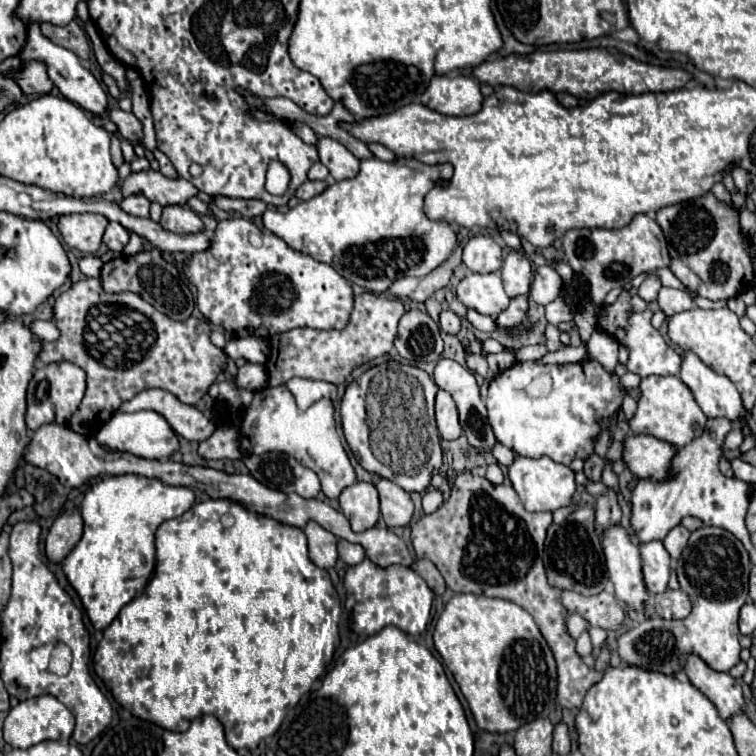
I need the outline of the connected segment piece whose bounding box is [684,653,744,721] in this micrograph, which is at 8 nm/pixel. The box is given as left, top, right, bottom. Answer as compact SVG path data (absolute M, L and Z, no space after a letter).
M690 653L684 663L684 671L694 687L698 687L718 709L722 719L730 719L732 715L744 709L742 687L734 687L734 677L730 673L714 671L702 661L698 655Z

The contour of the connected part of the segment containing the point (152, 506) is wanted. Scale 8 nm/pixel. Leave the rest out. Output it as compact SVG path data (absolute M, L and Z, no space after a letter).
M132 473L106 477L90 487L80 507L84 535L62 561L62 569L96 629L106 629L118 611L142 593L156 565L156 529L164 521L180 517L194 501L196 495L190 487L174 487Z

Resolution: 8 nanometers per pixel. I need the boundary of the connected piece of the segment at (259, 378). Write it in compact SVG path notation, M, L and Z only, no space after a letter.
M246 363L244 367L238 369L238 377L236 377L238 387L242 389L250 389L250 391L258 391L264 387L264 383L268 383L268 373L264 369L264 365L260 363Z

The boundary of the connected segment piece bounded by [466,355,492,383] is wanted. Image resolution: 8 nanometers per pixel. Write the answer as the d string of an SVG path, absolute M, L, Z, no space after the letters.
M468 355L468 357L466 357L466 363L468 363L468 369L470 369L470 371L478 373L486 383L490 383L492 371L488 369L488 363L486 363L484 357L480 357L480 355Z

